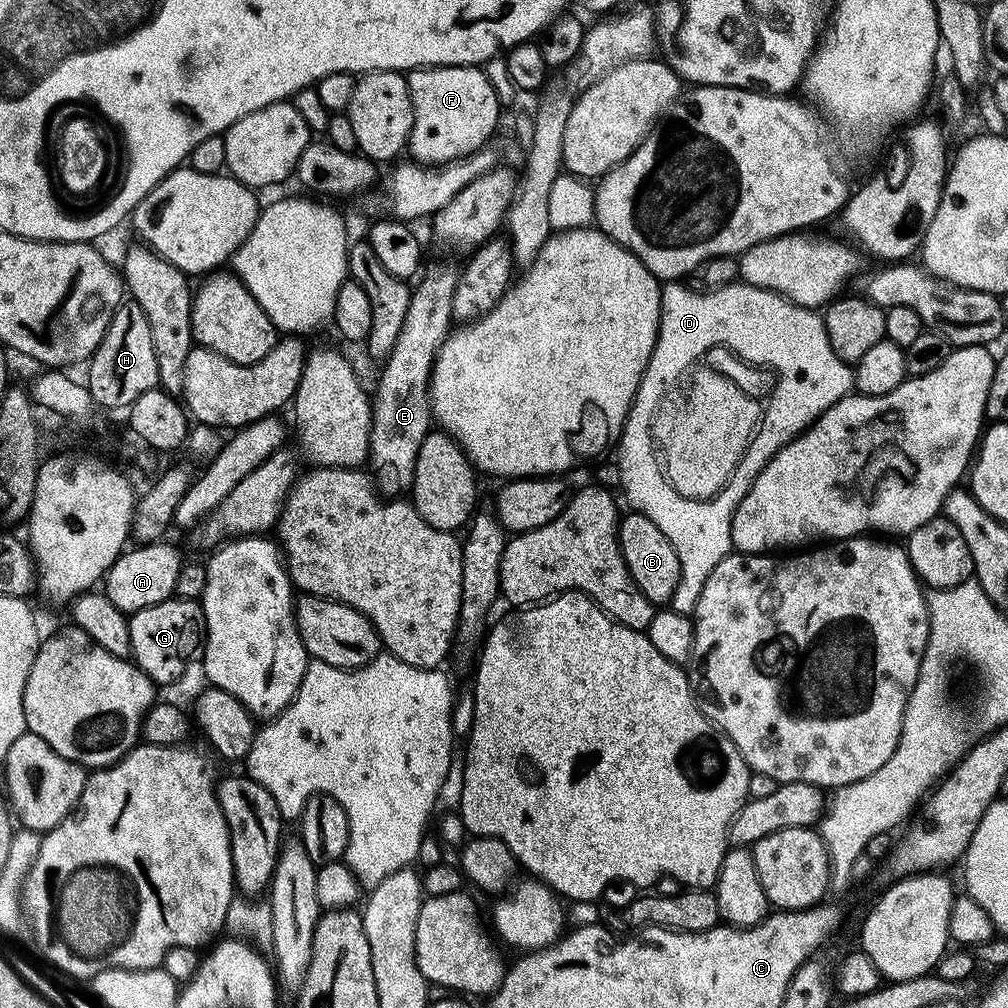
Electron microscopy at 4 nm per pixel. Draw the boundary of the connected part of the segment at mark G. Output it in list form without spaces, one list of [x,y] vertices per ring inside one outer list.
[[[199,599],[196,600],[163,600],[158,606],[146,606],[146,610],[138,610],[128,616],[128,629],[130,630],[130,656],[135,665],[147,676],[147,679],[154,685],[172,684],[188,668],[192,659],[201,655],[206,629],[204,626],[204,606]]]

